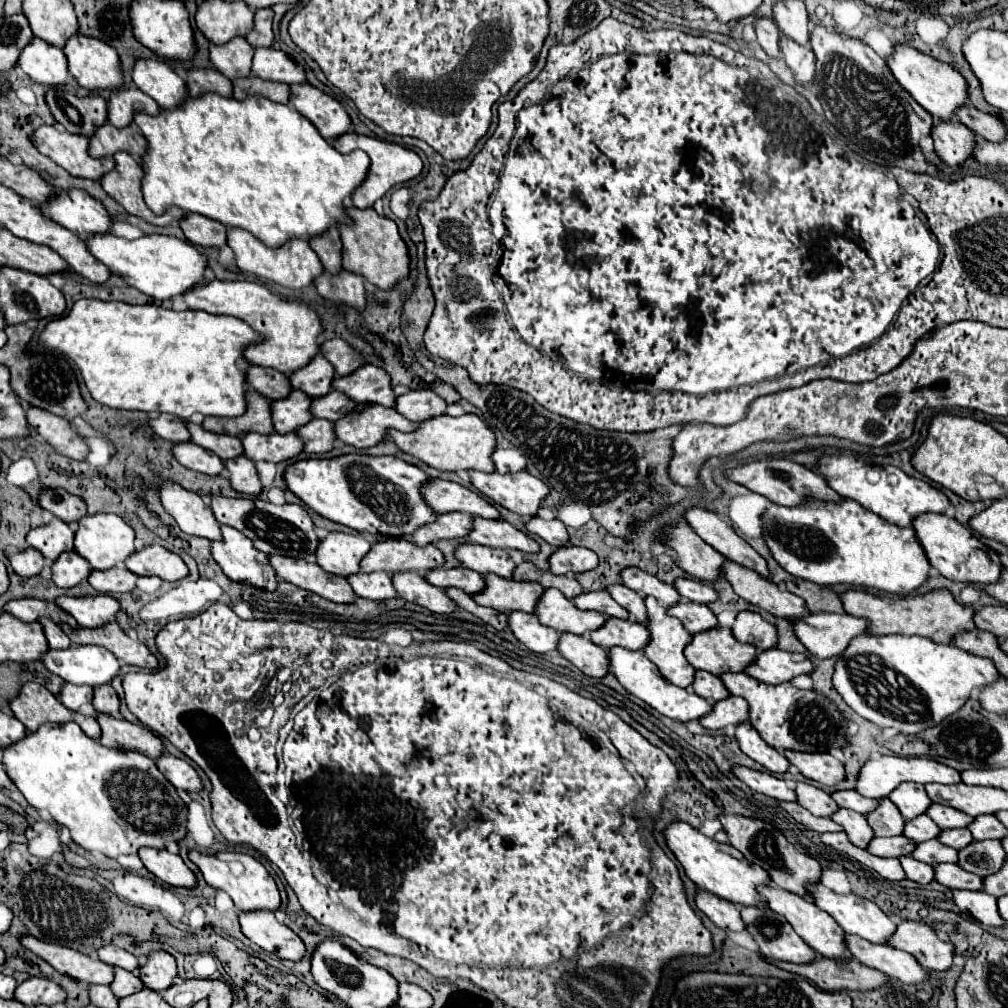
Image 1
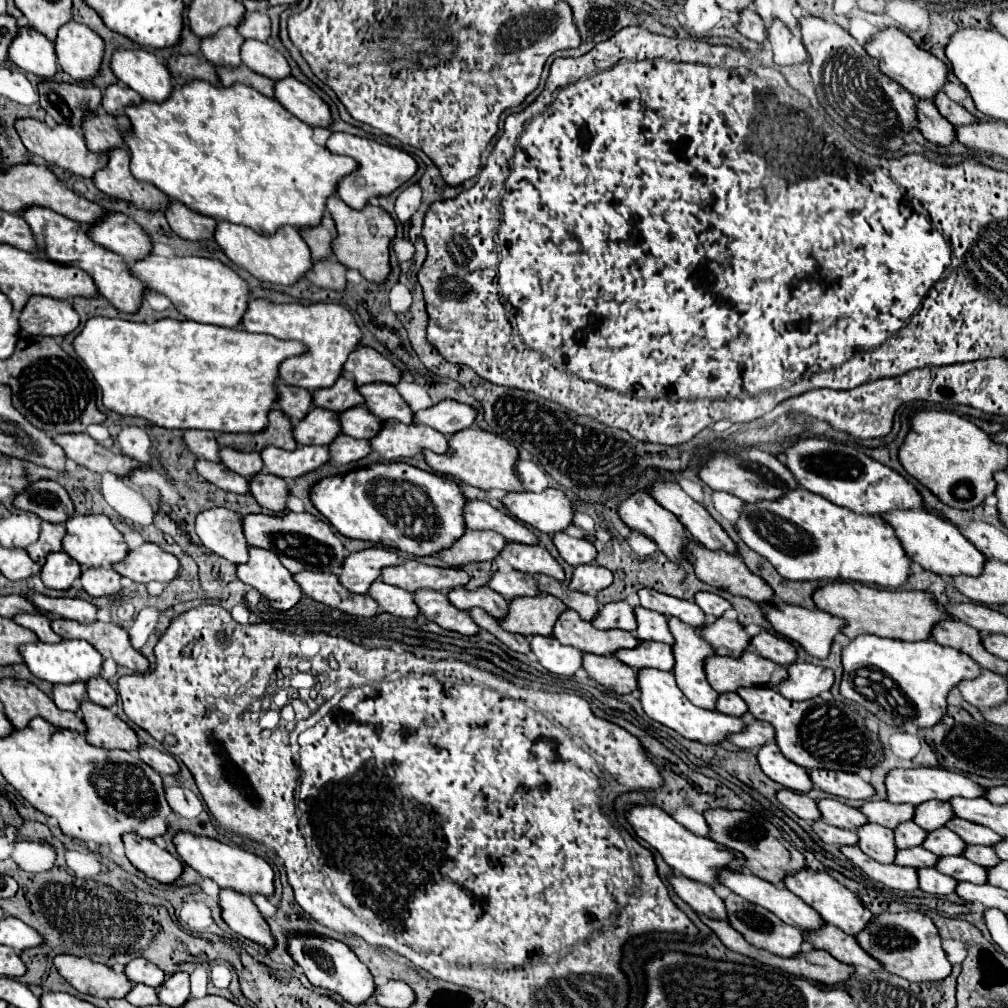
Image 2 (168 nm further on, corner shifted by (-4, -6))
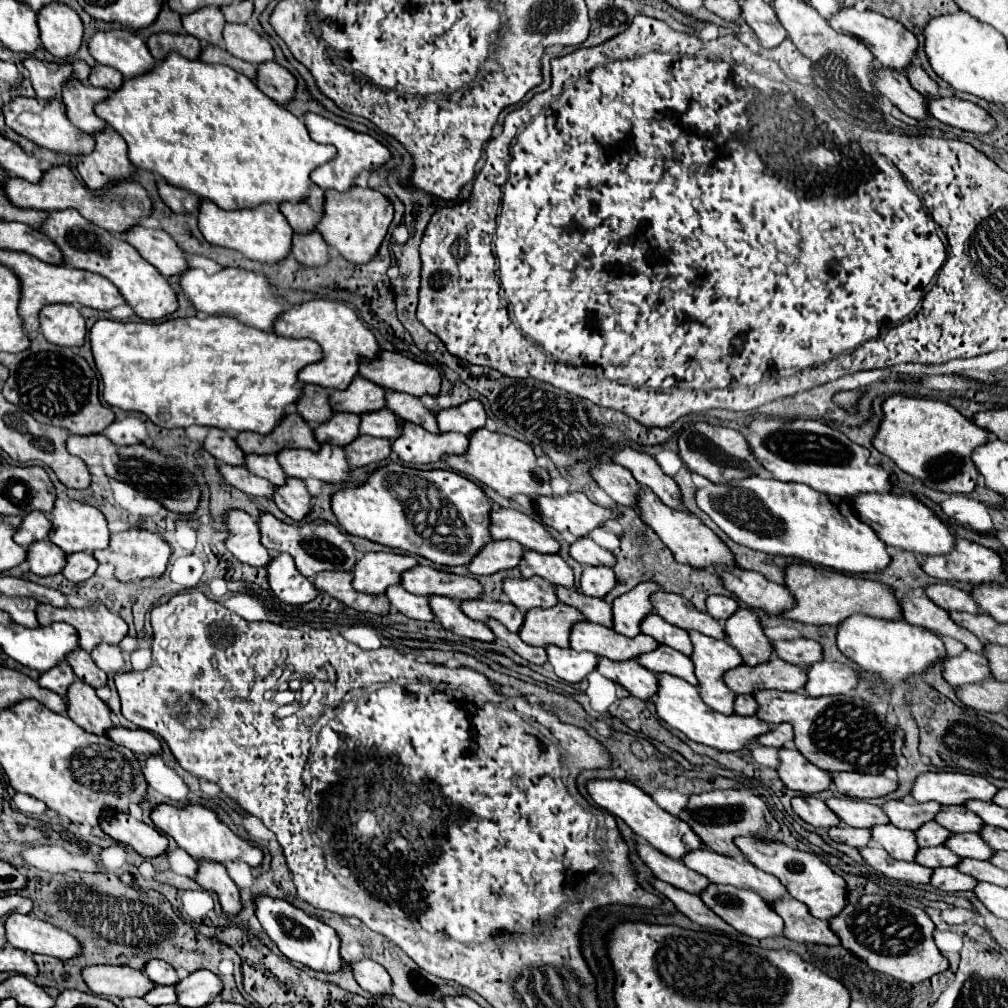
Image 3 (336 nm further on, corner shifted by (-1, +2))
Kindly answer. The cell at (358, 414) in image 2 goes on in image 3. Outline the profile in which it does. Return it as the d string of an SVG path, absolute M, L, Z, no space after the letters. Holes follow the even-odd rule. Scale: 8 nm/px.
M383 408L381 412L371 412L361 416L361 434L395 440L397 436L401 436L401 422L403 420L397 414Z

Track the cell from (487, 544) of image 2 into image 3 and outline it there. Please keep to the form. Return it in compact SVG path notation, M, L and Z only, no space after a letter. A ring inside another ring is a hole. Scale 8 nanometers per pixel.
M495 540L489 548L481 550L481 556L469 564L469 572L477 576L491 576L501 570L517 568L523 558L521 544L513 540Z

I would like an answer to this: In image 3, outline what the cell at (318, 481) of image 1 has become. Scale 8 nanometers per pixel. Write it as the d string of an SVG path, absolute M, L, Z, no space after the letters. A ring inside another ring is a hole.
M389 462L385 468L373 472L363 486L339 490L331 500L331 508L339 524L351 536L367 538L387 548L407 550L441 566L467 566L483 546L493 542L489 530L493 510L491 498L487 498L475 482L451 470L415 470L399 462Z

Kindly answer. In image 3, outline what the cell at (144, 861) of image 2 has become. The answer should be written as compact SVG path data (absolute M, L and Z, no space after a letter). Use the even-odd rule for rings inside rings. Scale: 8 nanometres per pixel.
M113 814L99 822L101 830L113 840L131 846L137 854L145 858L159 856L167 850L167 836L147 826L145 822L129 816L129 814Z

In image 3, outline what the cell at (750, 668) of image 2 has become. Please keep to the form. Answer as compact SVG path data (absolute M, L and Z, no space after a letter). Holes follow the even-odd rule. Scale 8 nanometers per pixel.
M773 658L755 668L743 664L725 672L725 684L729 684L735 694L755 694L757 690L797 692L807 684L807 670Z

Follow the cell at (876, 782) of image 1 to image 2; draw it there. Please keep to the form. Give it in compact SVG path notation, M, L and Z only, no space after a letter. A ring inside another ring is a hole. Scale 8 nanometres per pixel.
M894 768L886 774L886 800L888 802L908 802L908 804L920 804L924 800L950 800L954 796L962 798L978 798L984 794L984 788L980 788L976 782L972 782L968 776L946 770L946 768L910 768L910 770L900 770Z

